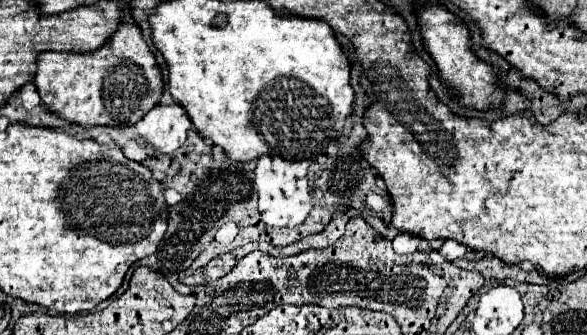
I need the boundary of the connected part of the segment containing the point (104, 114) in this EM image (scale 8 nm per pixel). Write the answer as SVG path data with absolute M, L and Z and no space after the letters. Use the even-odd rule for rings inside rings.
M120 22L118 30L94 52L42 52L34 84L42 102L68 122L82 126L136 124L162 96L162 72L136 24Z

